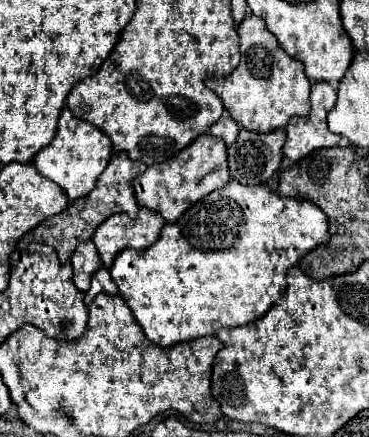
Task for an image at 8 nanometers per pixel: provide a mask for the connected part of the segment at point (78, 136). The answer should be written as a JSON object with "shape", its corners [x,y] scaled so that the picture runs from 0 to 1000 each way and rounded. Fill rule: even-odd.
{"shape":[[[176,245],[165,254],[160,277],[154,277],[154,304],[149,304],[144,323],[95,355],[89,378],[127,410],[138,410],[160,428],[171,428],[182,451],[198,460],[198,455],[230,451],[257,428],[257,414],[279,396],[279,387],[290,382],[301,355],[306,355],[306,346],[301,346],[295,314],[274,295],[263,295],[257,286],[203,268],[187,254],[187,245]]]}

